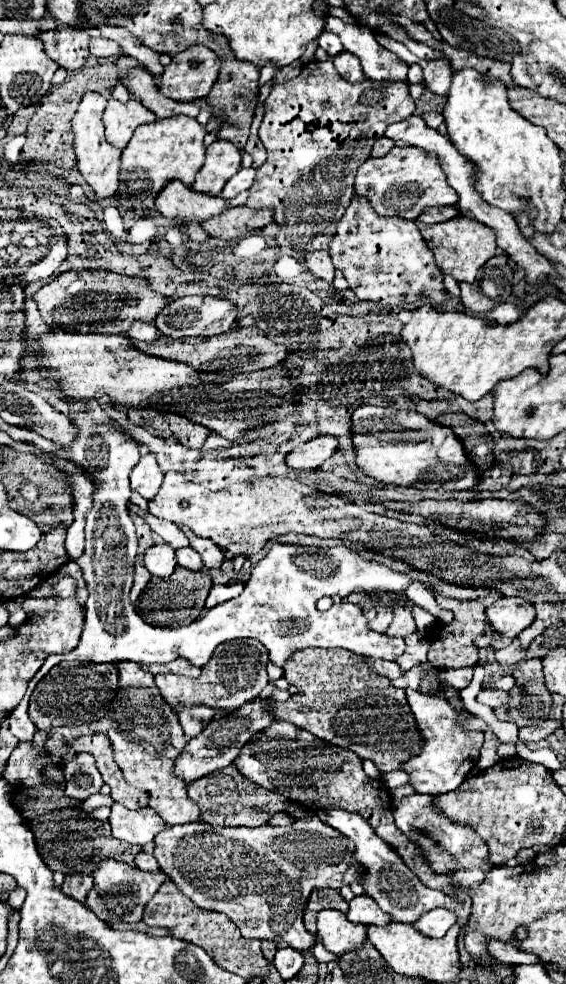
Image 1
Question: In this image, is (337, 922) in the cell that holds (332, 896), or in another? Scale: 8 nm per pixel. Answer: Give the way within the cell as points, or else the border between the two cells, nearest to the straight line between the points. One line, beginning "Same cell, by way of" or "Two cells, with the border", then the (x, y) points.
Two cells, with the border (316, 935), (316, 921), (318, 913), (321, 910), (335, 909), (346, 913)

